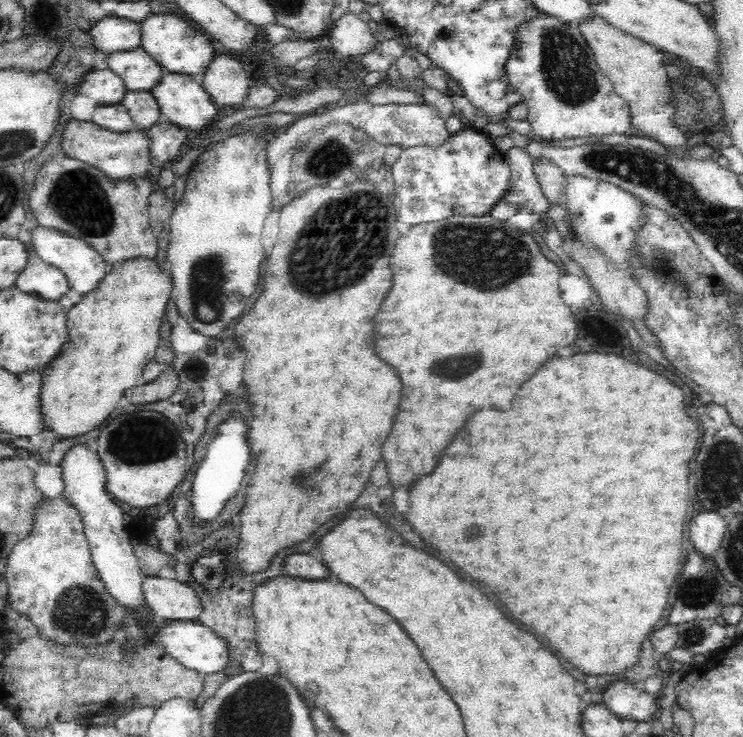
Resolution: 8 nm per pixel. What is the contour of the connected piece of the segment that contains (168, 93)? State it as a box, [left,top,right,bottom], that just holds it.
[151,72,221,133]

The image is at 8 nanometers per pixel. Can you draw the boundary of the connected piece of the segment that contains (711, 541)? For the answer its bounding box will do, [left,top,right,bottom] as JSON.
[690,508,727,555]

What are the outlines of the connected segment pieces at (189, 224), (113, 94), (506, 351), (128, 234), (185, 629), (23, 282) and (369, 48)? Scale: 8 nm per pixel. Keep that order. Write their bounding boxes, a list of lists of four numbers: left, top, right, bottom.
[[168,130,272,338],[78,68,128,106],[376,215,576,490],[28,158,158,266],[159,620,230,676],[15,250,71,300],[328,9,378,57]]

